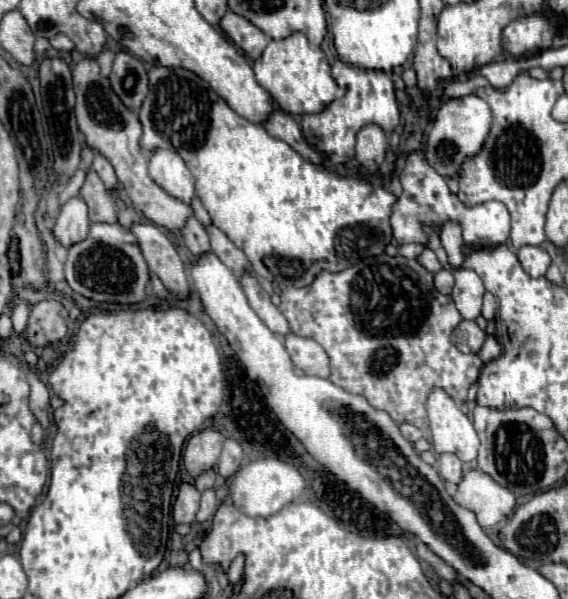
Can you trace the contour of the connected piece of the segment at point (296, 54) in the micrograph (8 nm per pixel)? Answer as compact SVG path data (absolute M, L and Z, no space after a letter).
M291 33L285 39L269 41L263 55L253 63L257 81L271 93L273 101L291 115L319 113L331 99L343 95L331 77L331 67L325 53L319 47L311 47L303 33Z

